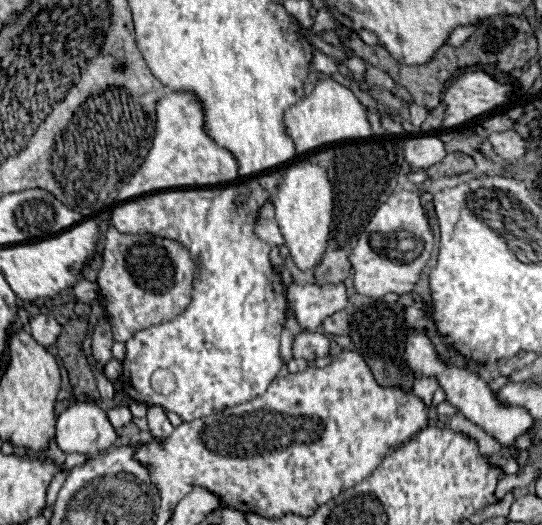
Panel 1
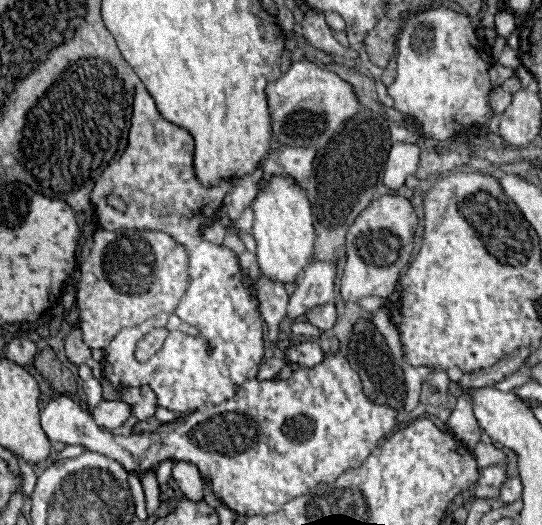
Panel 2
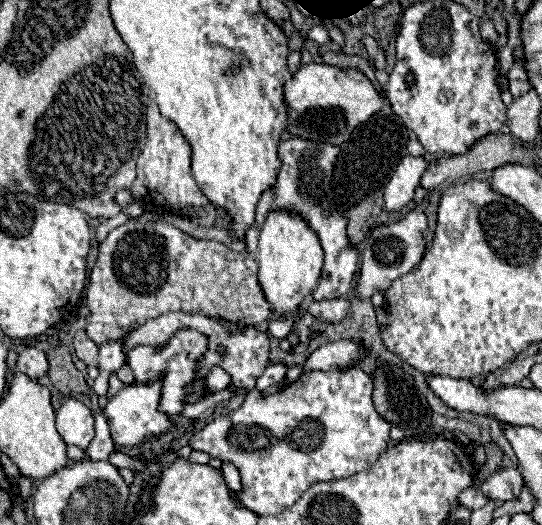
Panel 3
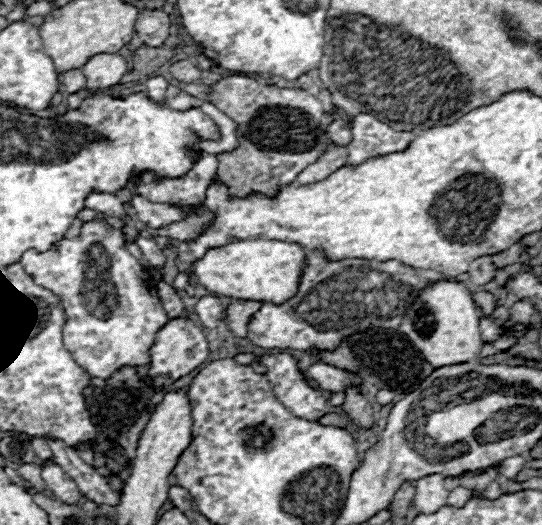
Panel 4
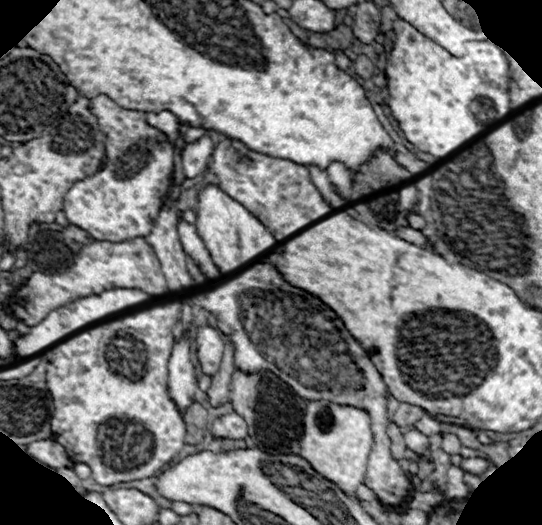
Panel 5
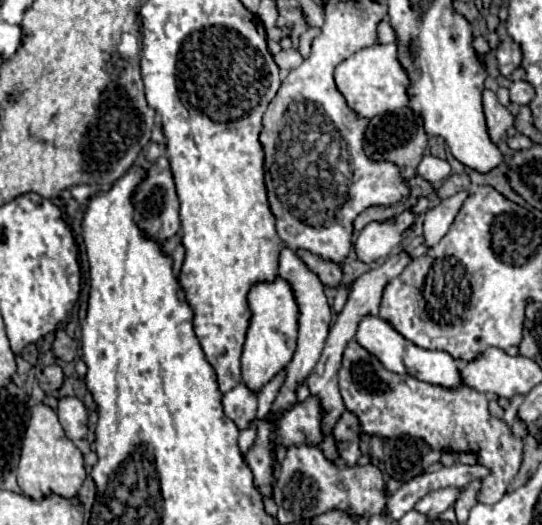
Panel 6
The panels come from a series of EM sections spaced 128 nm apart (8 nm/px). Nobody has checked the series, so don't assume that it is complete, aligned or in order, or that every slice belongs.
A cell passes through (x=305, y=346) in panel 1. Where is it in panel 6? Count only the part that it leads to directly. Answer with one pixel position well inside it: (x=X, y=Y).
(x=392, y=406)

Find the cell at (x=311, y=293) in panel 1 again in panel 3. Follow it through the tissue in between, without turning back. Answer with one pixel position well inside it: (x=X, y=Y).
(x=302, y=184)

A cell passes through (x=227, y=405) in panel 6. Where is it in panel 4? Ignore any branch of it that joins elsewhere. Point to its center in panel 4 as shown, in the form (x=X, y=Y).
(x=154, y=256)

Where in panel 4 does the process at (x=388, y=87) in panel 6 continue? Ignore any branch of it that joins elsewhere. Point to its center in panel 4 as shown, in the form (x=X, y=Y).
(x=441, y=322)

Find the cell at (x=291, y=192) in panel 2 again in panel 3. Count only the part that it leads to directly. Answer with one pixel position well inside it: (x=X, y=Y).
(x=290, y=259)

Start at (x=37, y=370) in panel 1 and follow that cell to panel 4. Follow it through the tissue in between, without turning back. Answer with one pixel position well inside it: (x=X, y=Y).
(x=92, y=25)

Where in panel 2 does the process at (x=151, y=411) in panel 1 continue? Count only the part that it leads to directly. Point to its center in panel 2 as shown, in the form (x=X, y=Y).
(x=143, y=403)

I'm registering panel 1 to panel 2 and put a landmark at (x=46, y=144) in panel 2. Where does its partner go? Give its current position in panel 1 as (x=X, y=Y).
(x=69, y=162)

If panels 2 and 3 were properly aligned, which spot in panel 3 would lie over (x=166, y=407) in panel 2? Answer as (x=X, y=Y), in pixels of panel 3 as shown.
(x=174, y=410)

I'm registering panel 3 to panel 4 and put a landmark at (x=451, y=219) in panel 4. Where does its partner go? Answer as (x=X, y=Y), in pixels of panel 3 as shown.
(x=243, y=84)

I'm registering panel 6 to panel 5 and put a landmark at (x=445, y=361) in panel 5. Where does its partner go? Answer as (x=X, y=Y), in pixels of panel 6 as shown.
(x=229, y=64)

